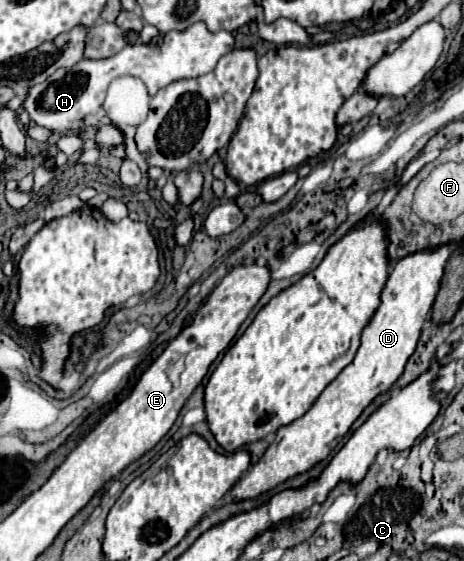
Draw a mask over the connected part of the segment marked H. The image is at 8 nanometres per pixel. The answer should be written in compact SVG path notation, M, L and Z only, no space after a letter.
M194 23L182 31L168 31L164 35L162 45L126 45L120 53L108 59L82 59L70 69L60 69L52 73L44 83L30 87L28 97L24 101L26 111L30 113L32 121L36 125L48 127L54 131L54 135L62 133L74 133L80 129L82 117L98 113L98 109L104 103L108 85L122 75L132 75L144 81L150 95L156 95L158 89L170 85L172 81L186 79L186 77L198 77L208 71L212 71L218 63L218 59L234 49L234 37L230 31L218 31L212 33L204 27L204 23Z

